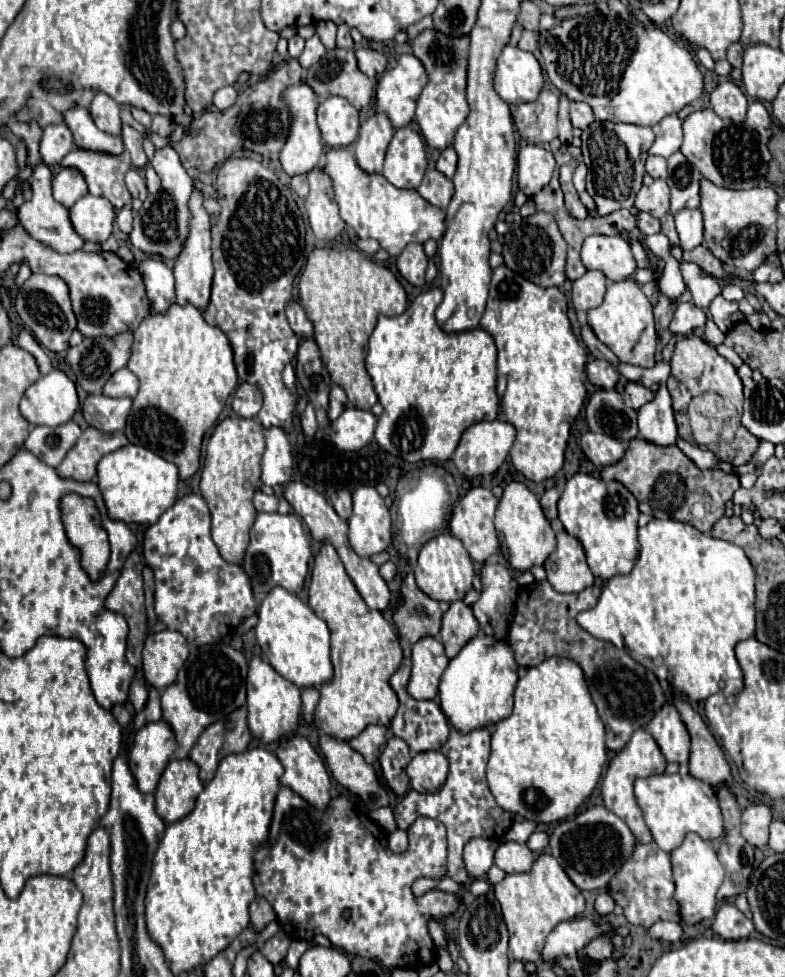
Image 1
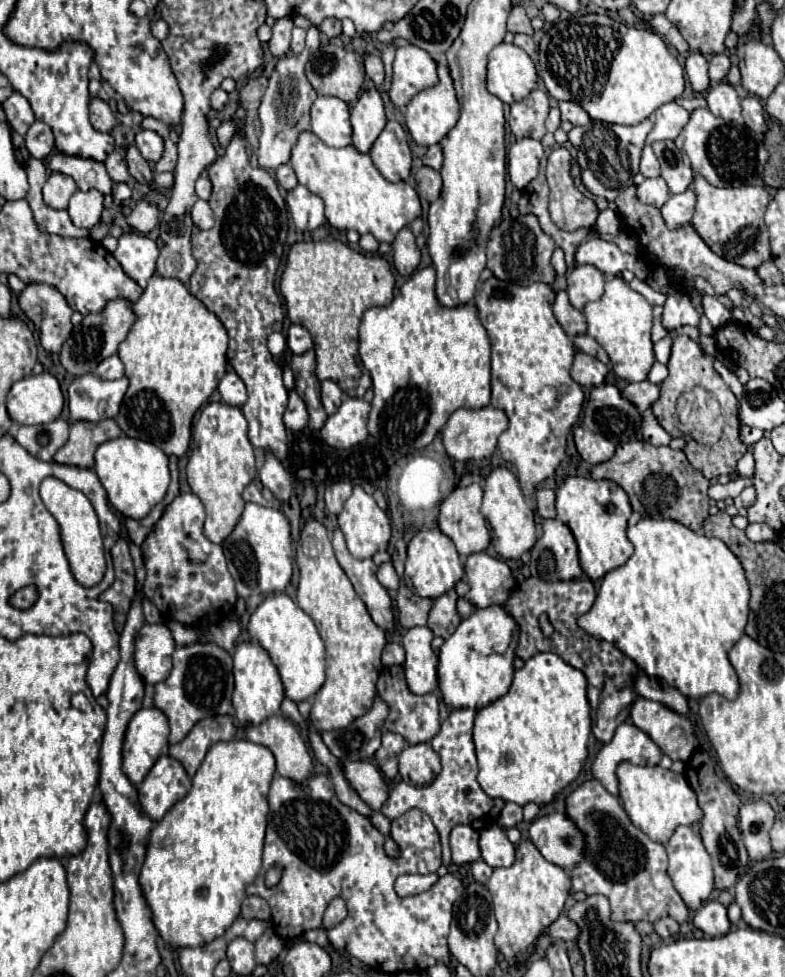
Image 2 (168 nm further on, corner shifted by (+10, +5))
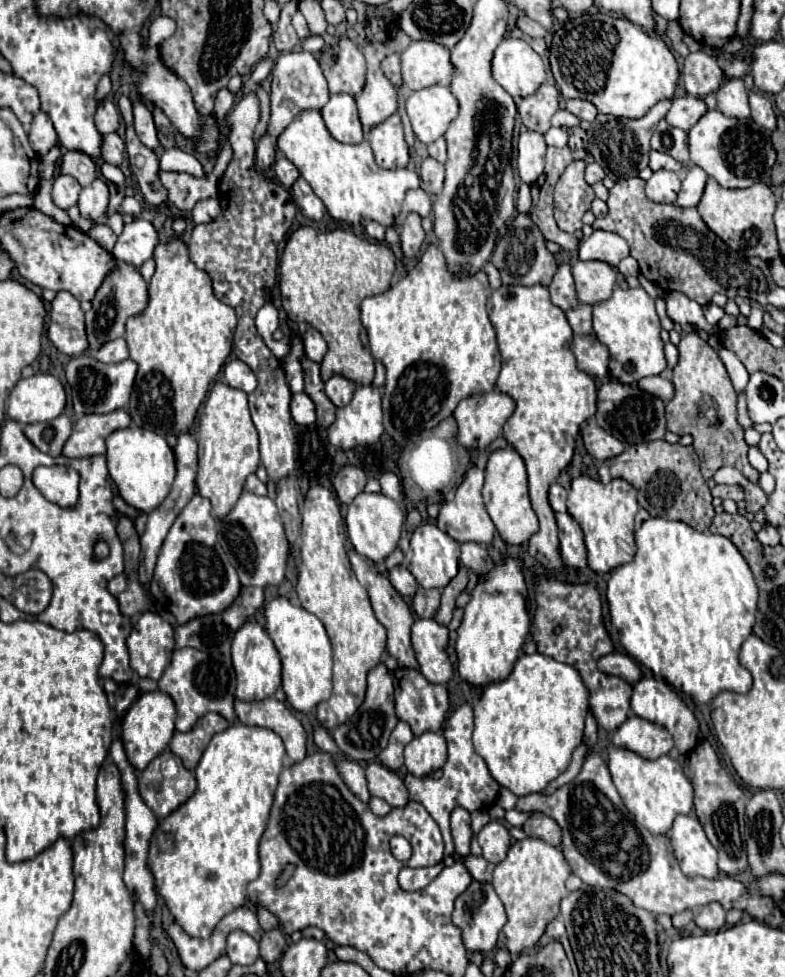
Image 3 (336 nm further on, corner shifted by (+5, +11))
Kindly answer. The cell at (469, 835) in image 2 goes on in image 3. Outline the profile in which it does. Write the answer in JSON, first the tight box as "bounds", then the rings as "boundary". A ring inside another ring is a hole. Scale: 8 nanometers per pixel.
{"bounds":[450,807,472,857],"boundary":[[[462,807],[452,811],[450,817],[450,829],[452,829],[452,837],[454,837],[454,845],[456,845],[456,853],[460,857],[470,855],[470,841],[472,841],[472,827],[470,827],[470,813]]]}

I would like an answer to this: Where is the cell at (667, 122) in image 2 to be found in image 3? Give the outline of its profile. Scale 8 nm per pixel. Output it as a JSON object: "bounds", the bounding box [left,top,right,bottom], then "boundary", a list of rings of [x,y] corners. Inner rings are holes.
{"bounds":[666,97,708,131],"boundary":[[[676,97],[672,99],[672,107],[666,115],[666,121],[678,129],[688,131],[704,113],[708,111],[708,107],[704,105],[704,101],[700,97]]]}

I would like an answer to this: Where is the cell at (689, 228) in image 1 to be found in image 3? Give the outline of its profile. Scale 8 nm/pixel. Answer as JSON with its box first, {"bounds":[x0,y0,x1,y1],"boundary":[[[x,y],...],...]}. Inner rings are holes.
{"bounds":[678,167,706,207],"boundary":[[[692,167],[688,171],[688,175],[682,179],[682,189],[678,193],[678,205],[680,207],[696,207],[700,197],[702,197],[702,191],[704,191],[704,185],[706,185],[706,171],[700,169],[700,167]]]}

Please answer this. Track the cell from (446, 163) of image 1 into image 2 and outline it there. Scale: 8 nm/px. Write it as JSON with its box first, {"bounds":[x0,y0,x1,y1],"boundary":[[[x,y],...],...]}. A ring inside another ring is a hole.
{"bounds":[423,145,443,171],"boundary":[[[431,145],[423,157],[423,163],[427,167],[433,167],[435,171],[441,169],[441,163],[443,163],[443,153],[441,153],[441,145]]]}

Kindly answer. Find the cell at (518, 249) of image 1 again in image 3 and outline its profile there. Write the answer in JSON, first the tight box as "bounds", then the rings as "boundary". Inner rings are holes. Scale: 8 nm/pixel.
{"bounds":[492,215,558,285],"boundary":[[[516,215],[516,219],[508,225],[504,237],[496,243],[492,253],[492,265],[500,271],[504,285],[548,285],[552,275],[558,269],[554,255],[546,247],[546,239],[542,237],[540,229],[530,221],[528,215]]]}

